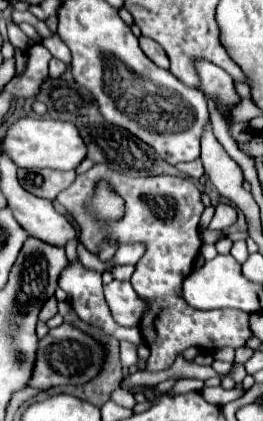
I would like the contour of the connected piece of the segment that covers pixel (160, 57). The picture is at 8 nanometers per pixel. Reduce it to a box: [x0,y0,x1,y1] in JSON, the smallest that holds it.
[140,36,170,68]

